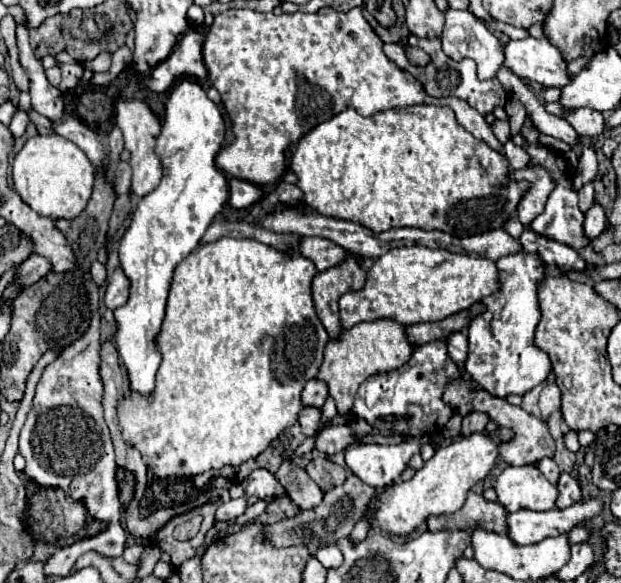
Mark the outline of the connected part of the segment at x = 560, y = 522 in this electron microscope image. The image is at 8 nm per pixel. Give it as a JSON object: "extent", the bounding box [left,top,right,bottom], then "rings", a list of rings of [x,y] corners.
{"extent":[508,497,604,545],"rings":[[[586,497],[576,501],[566,509],[550,509],[550,511],[532,511],[520,509],[516,513],[508,513],[508,535],[512,541],[520,545],[538,543],[546,537],[558,537],[568,533],[576,525],[582,525],[594,517],[598,517],[604,509],[604,501],[600,497]]]}

